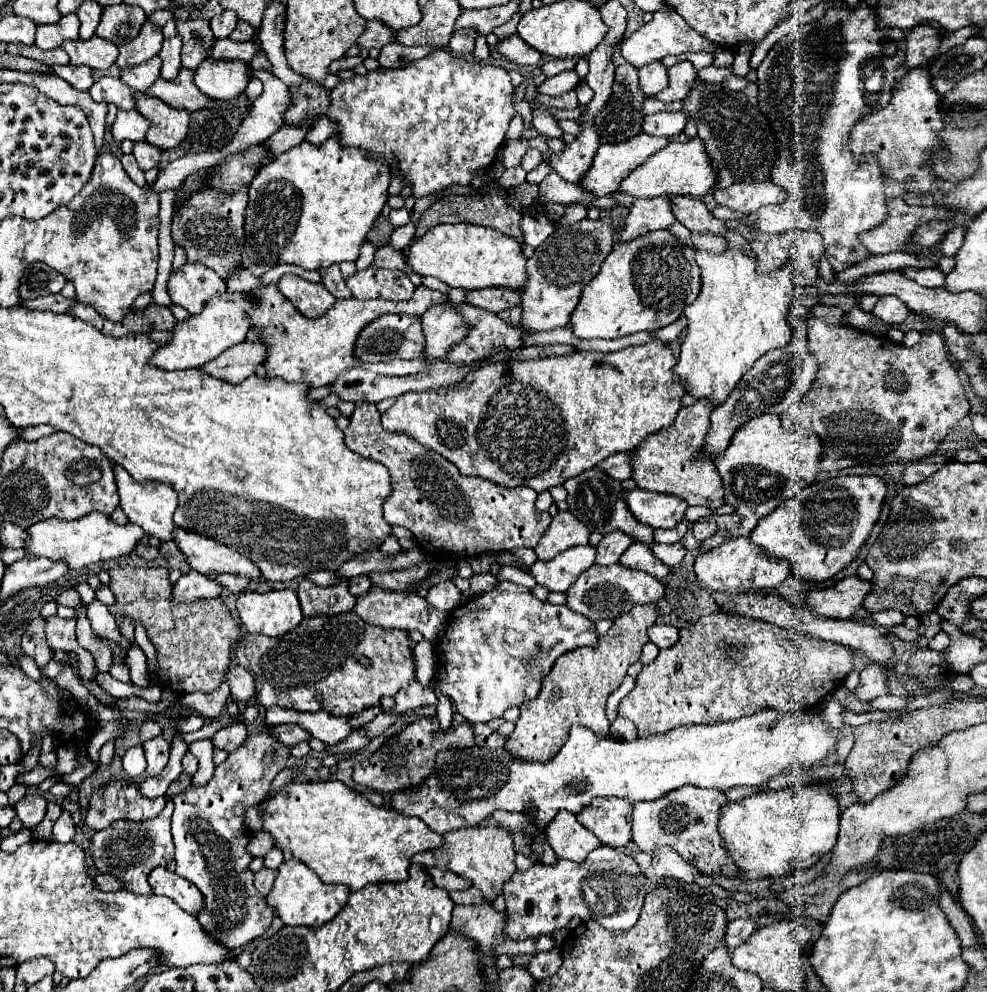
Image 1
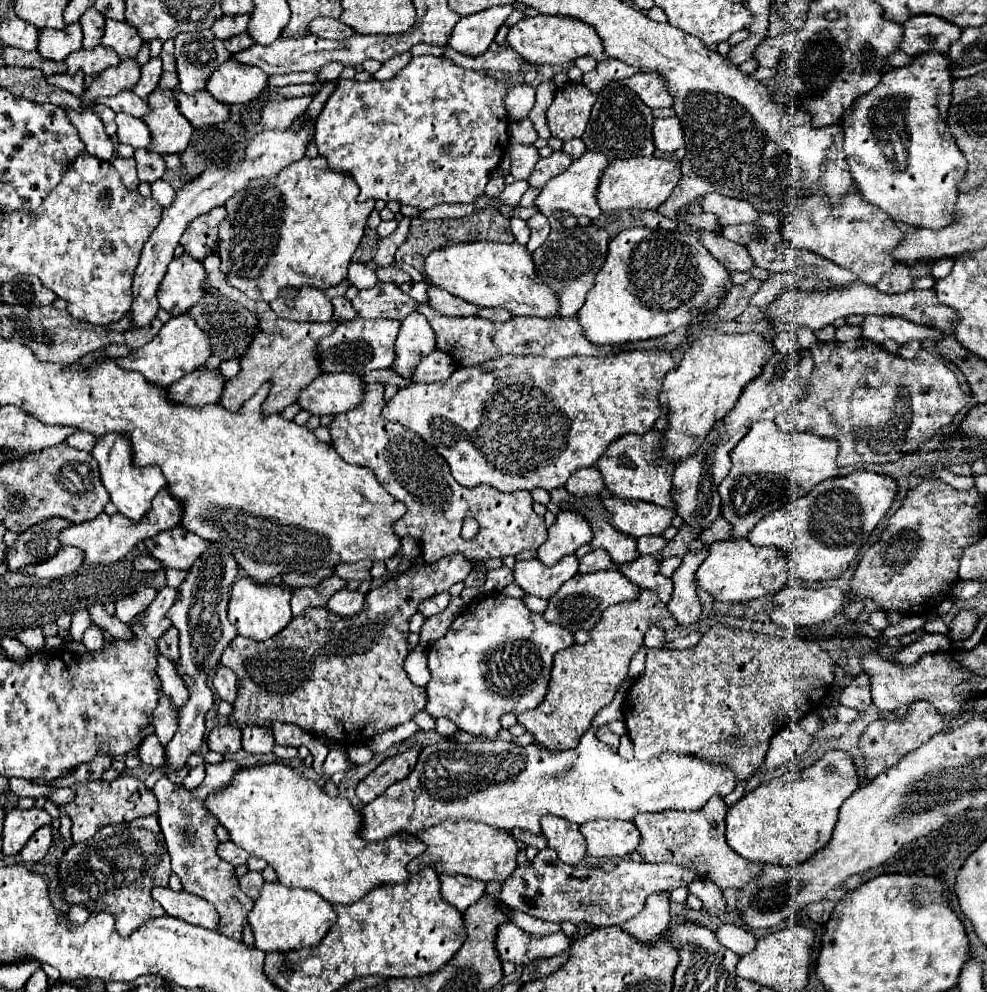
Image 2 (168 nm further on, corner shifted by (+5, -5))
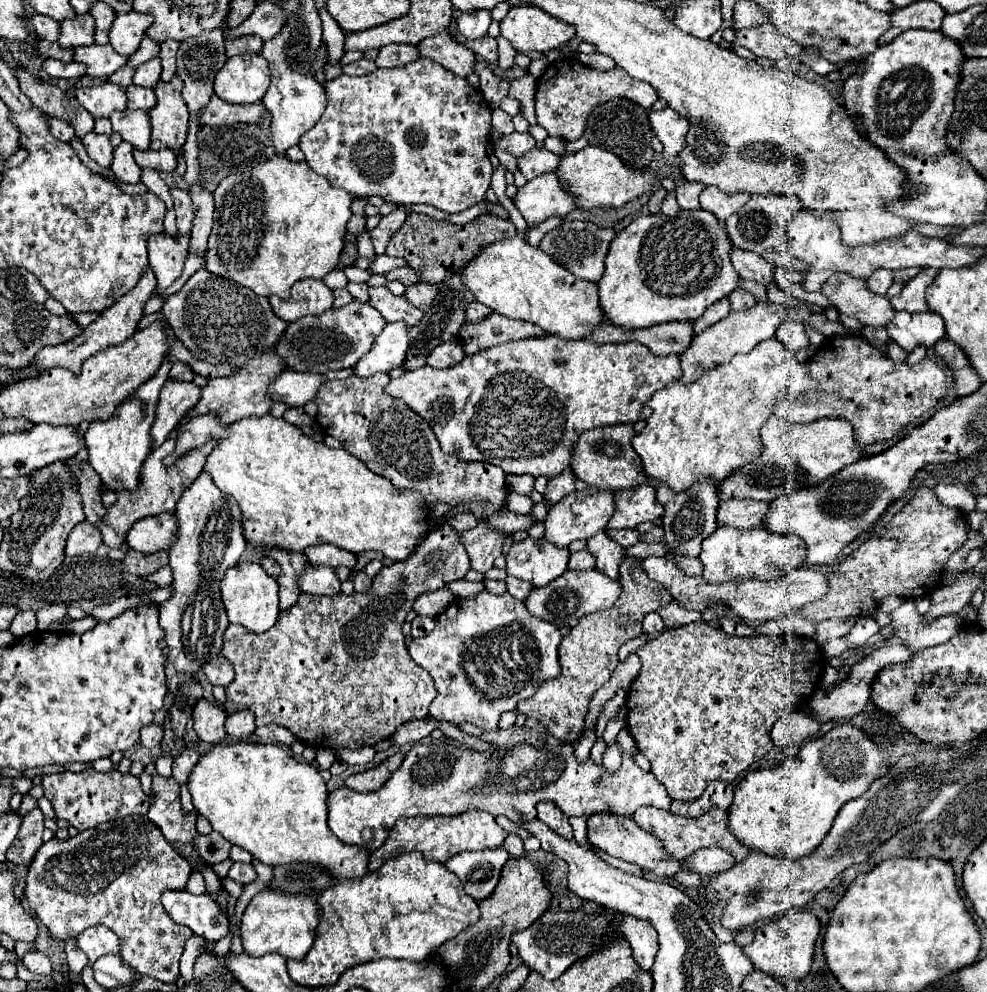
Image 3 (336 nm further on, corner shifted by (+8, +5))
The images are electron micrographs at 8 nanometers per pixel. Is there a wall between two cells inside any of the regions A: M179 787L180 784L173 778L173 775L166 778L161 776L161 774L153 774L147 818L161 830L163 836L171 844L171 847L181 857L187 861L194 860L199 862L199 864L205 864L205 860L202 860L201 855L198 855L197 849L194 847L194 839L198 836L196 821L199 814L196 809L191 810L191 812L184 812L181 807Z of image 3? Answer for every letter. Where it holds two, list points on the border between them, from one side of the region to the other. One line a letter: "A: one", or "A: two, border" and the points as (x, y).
A: one

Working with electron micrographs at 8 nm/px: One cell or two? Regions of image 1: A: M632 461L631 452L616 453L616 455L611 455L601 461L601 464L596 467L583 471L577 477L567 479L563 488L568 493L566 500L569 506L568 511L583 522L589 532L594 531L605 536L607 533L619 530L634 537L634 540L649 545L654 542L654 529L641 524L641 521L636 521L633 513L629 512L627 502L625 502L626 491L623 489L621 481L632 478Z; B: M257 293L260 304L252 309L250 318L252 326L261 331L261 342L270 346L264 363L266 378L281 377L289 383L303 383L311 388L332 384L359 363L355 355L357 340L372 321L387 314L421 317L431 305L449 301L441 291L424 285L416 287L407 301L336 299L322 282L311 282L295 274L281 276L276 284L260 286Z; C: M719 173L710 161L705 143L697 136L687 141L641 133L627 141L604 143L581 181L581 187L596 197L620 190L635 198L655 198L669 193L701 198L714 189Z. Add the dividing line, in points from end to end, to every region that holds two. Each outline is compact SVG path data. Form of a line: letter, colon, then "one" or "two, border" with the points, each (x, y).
A: two, border (596, 467), (598, 466), (610, 476), (620, 481)
B: two, border (276, 283), (278, 290), (299, 311), (309, 317), (323, 314), (336, 299)
C: two, border (672, 140), (669, 144), (657, 150), (643, 164), (637, 166), (620, 183), (619, 189)

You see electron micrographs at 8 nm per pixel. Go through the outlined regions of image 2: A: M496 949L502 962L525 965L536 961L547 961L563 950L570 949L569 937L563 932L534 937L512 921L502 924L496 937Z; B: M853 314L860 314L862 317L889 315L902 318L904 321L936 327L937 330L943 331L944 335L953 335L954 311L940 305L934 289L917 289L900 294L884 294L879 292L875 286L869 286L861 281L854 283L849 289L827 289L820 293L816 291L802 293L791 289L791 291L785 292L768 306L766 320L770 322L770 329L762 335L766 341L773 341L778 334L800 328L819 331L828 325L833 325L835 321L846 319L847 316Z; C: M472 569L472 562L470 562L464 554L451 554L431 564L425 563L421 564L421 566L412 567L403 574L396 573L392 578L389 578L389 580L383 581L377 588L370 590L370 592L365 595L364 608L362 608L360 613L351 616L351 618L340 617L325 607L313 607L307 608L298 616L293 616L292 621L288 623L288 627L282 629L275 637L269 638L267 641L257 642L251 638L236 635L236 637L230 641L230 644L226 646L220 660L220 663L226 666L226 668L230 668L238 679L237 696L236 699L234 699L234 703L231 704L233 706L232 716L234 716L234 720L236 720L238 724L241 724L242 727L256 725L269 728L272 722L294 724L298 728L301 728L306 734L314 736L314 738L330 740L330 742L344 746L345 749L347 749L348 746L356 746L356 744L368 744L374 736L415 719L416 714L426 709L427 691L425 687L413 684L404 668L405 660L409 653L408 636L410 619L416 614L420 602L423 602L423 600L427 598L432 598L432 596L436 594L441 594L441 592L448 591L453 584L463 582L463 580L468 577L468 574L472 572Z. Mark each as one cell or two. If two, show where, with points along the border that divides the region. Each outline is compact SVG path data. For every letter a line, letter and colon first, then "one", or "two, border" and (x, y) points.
A: one
B: one
C: one

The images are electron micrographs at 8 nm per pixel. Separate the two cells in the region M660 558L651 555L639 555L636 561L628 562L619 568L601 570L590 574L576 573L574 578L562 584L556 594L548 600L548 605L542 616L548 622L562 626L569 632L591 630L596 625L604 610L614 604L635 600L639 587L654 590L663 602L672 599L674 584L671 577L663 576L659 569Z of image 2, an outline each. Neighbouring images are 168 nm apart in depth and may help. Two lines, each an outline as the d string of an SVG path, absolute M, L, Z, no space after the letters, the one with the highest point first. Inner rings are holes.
M639 555L636 561L628 562L618 569L629 582L638 587L654 590L663 602L672 599L674 584L671 577L663 576L659 569L660 558L651 555Z
M618 568L601 570L590 574L576 573L574 578L562 584L556 594L548 600L548 605L542 616L548 622L562 626L569 632L577 630L591 630L596 625L604 610L614 604L635 600L638 597L639 587L621 574Z

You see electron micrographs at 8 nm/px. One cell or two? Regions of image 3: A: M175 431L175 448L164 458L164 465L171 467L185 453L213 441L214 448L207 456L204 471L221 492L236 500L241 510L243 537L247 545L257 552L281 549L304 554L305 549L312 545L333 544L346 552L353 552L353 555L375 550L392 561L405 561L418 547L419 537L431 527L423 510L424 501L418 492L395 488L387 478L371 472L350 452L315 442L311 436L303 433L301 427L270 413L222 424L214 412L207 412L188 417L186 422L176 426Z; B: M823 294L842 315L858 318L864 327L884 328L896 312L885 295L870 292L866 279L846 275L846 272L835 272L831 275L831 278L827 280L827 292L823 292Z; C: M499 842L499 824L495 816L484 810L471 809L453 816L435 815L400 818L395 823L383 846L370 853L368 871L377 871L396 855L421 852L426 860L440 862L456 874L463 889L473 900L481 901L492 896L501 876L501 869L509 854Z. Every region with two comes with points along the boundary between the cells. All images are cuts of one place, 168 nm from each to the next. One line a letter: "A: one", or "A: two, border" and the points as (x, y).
A: one
B: one
C: two, border (501, 847), (477, 851), (460, 851), (449, 857), (444, 863)

